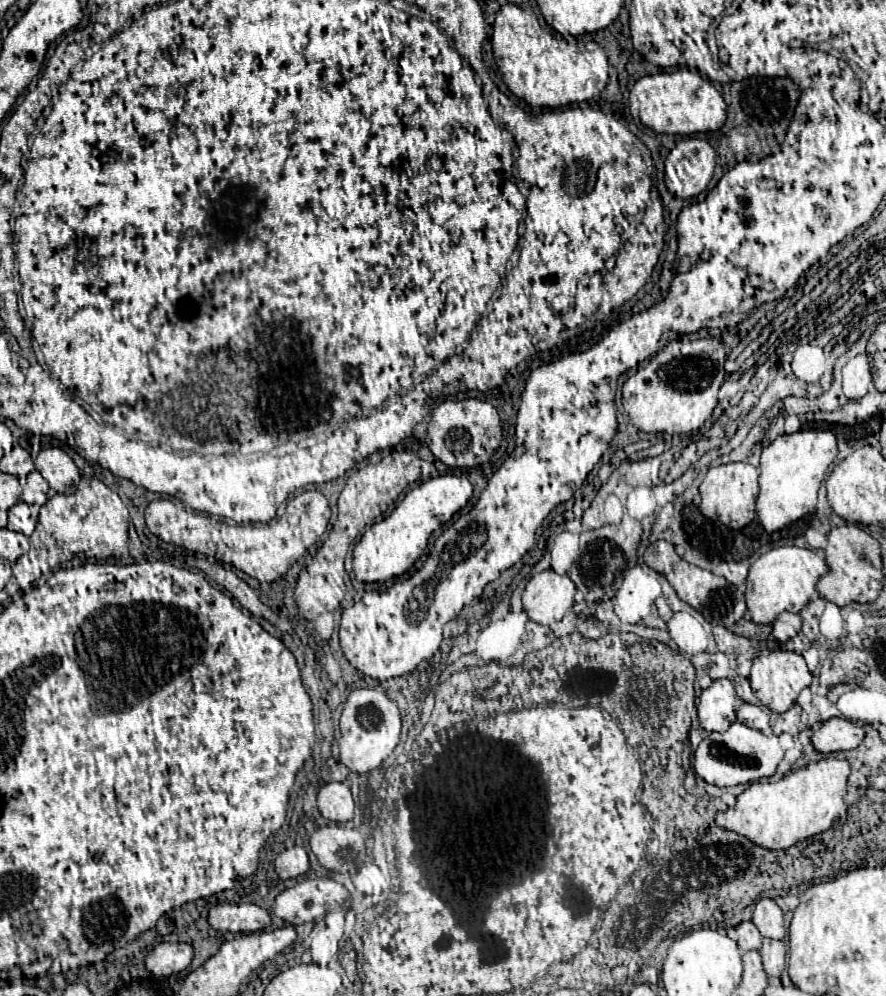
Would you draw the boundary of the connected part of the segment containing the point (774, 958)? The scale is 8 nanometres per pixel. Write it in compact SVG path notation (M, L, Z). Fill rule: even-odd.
M765 938L759 952L763 956L763 968L765 968L767 976L777 976L779 978L781 972L785 970L785 954L787 954L785 942Z

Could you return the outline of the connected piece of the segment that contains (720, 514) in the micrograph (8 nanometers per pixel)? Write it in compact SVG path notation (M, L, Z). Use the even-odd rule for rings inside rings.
M729 462L729 464L709 468L705 480L699 486L701 514L711 520L719 520L733 530L741 530L755 518L755 500L759 492L757 478L759 478L759 470L745 462Z

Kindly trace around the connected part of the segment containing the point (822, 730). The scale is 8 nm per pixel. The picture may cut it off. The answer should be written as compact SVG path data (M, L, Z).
M831 718L817 726L811 736L811 744L817 752L829 754L839 750L853 750L865 738L865 730L845 718Z

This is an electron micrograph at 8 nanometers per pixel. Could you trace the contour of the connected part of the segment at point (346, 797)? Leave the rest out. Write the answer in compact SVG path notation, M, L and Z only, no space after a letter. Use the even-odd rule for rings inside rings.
M343 782L325 784L317 794L317 806L321 814L333 822L349 822L353 818L353 808L355 808L351 790Z

